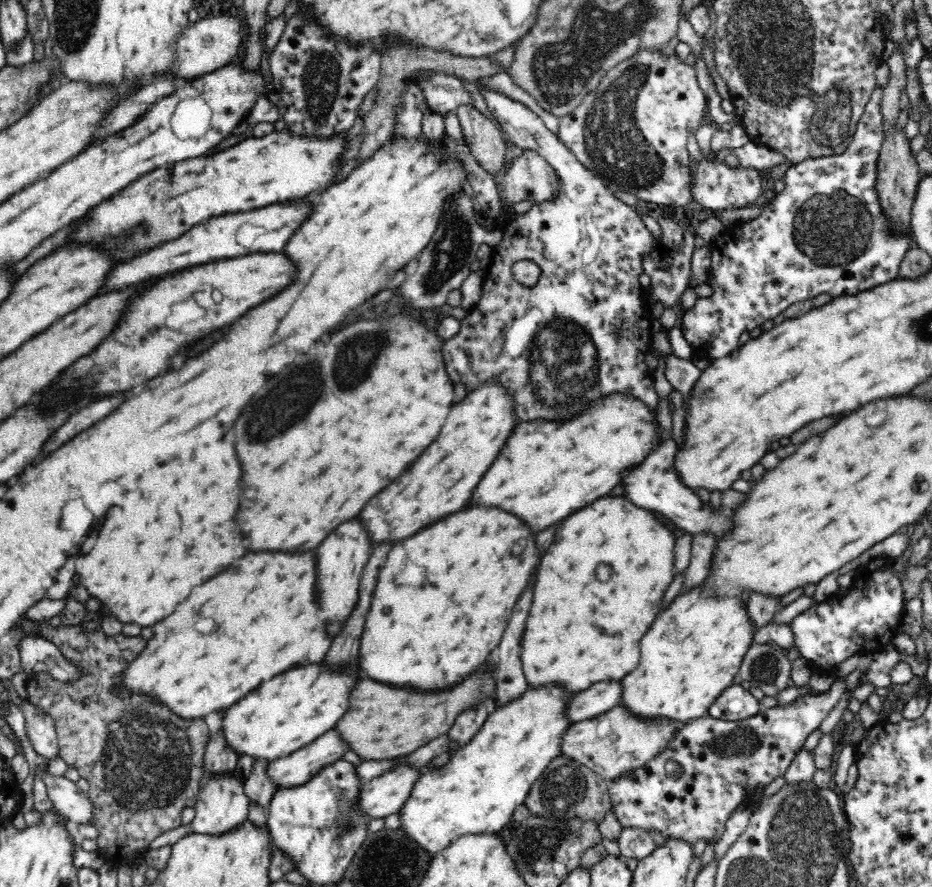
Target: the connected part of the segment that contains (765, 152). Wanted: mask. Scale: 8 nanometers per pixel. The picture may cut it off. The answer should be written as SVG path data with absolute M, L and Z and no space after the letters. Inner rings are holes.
M751 140L742 147L734 148L733 152L738 157L739 164L750 170L762 171L787 160L780 151L753 143Z

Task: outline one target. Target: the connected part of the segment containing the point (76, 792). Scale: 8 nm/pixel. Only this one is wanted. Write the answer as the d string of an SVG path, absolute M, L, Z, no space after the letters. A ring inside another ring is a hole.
M50 773L44 776L43 781L49 799L59 814L78 824L91 824L93 815L91 798L88 794L82 793L76 783Z

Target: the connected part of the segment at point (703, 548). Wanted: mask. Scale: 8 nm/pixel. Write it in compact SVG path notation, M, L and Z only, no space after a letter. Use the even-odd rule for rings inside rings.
M704 531L693 535L690 565L685 574L683 592L702 584L709 574L710 560L716 542L711 532Z

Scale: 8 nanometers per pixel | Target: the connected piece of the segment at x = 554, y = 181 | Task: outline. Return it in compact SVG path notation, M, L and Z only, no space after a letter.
M523 149L510 168L503 171L497 186L505 204L518 204L522 200L541 203L557 197L558 176L538 152Z

